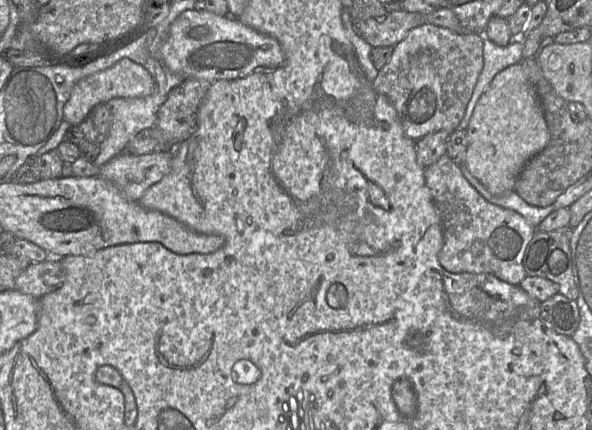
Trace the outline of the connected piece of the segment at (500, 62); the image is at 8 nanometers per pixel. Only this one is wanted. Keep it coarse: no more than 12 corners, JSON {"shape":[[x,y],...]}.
{"shape":[[483,39],[483,68],[457,129],[467,128],[496,74],[522,60],[522,39]]}

